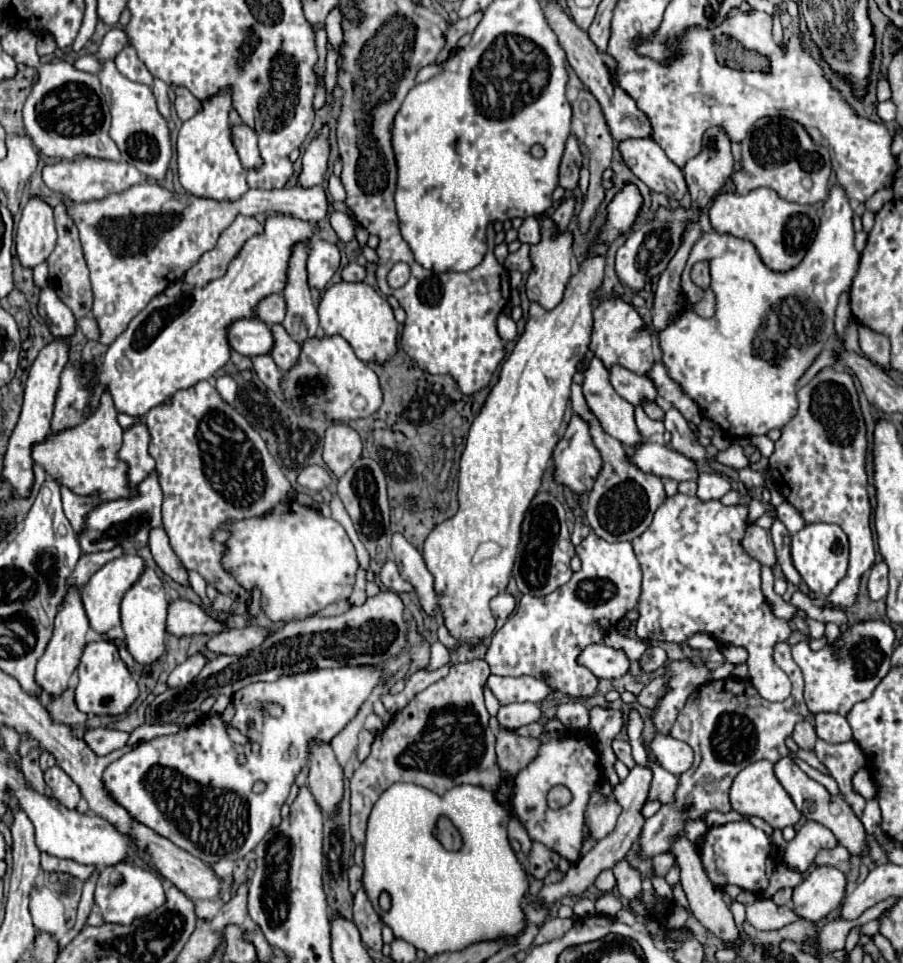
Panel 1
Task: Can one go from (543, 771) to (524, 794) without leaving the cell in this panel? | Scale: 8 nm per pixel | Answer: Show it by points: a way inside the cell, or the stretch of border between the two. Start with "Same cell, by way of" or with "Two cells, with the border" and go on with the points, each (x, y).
Same cell, by way of (531, 782)

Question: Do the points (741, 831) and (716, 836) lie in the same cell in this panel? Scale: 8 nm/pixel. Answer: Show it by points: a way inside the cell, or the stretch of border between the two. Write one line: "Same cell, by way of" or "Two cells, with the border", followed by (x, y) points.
Same cell, by way of (716, 834)

